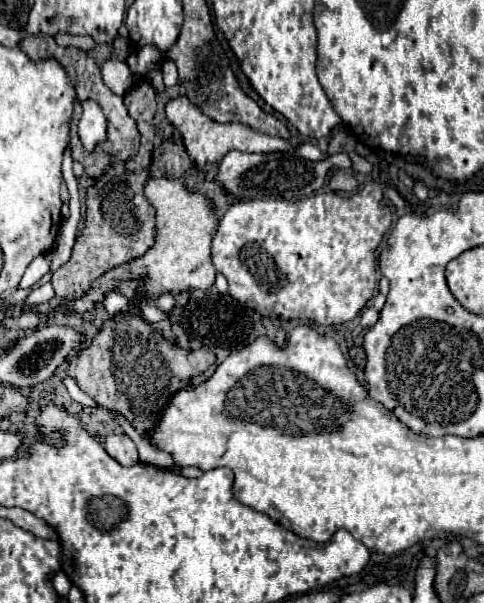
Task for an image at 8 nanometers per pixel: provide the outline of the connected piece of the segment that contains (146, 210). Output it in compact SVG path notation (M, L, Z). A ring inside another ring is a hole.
M138 81L124 95L124 103L132 119L138 123L138 129L142 133L142 145L130 161L112 159L104 175L96 179L96 183L88 189L84 229L76 237L72 257L58 271L54 271L52 277L54 289L70 289L70 297L74 297L74 293L88 289L96 277L104 275L112 267L144 255L146 249L154 243L154 209L144 197L144 185L150 179L148 167L154 139L156 91L148 81Z

